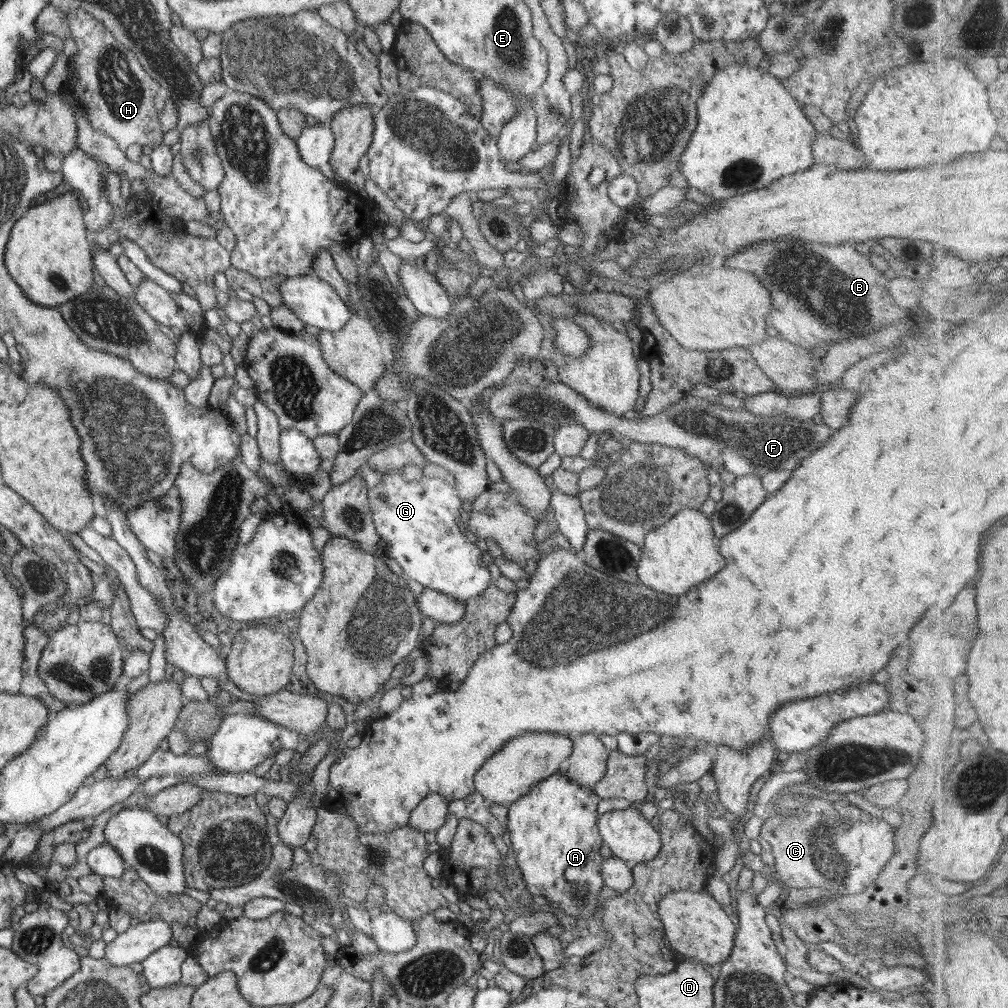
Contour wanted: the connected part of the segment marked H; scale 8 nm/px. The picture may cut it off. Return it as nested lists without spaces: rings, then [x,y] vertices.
[[[80,9],[70,10],[67,14],[78,52],[70,57],[68,67],[74,75],[68,78],[63,88],[70,92],[73,99],[93,110],[88,112],[91,126],[101,126],[104,122],[114,128],[110,136],[122,153],[125,154],[132,144],[152,148],[161,145],[165,132],[160,113],[155,108],[155,96],[161,93],[160,84],[144,70],[136,55],[111,35],[100,19]]]

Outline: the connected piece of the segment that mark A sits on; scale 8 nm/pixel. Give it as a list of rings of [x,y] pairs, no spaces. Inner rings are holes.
[[[558,771],[531,786],[526,794],[510,805],[507,814],[507,830],[526,890],[532,895],[544,896],[554,909],[560,908],[576,920],[578,916],[600,917],[597,896],[604,887],[604,880],[601,873],[603,859],[600,855],[603,840],[598,830],[599,815],[596,812],[599,799],[593,788],[573,783]]]

